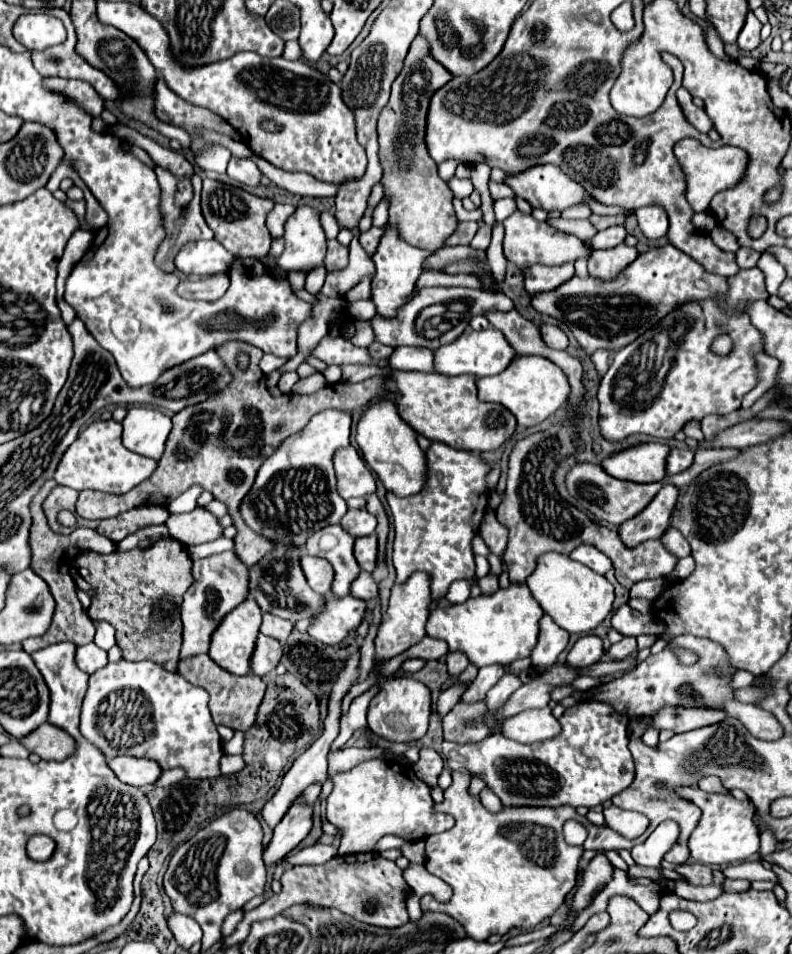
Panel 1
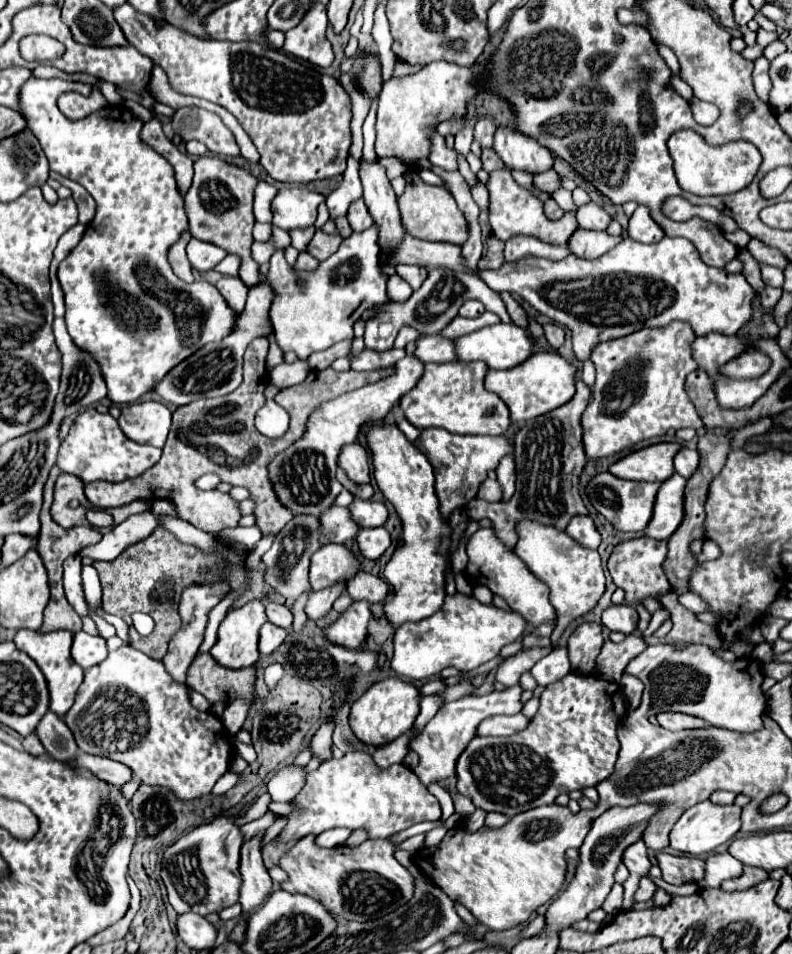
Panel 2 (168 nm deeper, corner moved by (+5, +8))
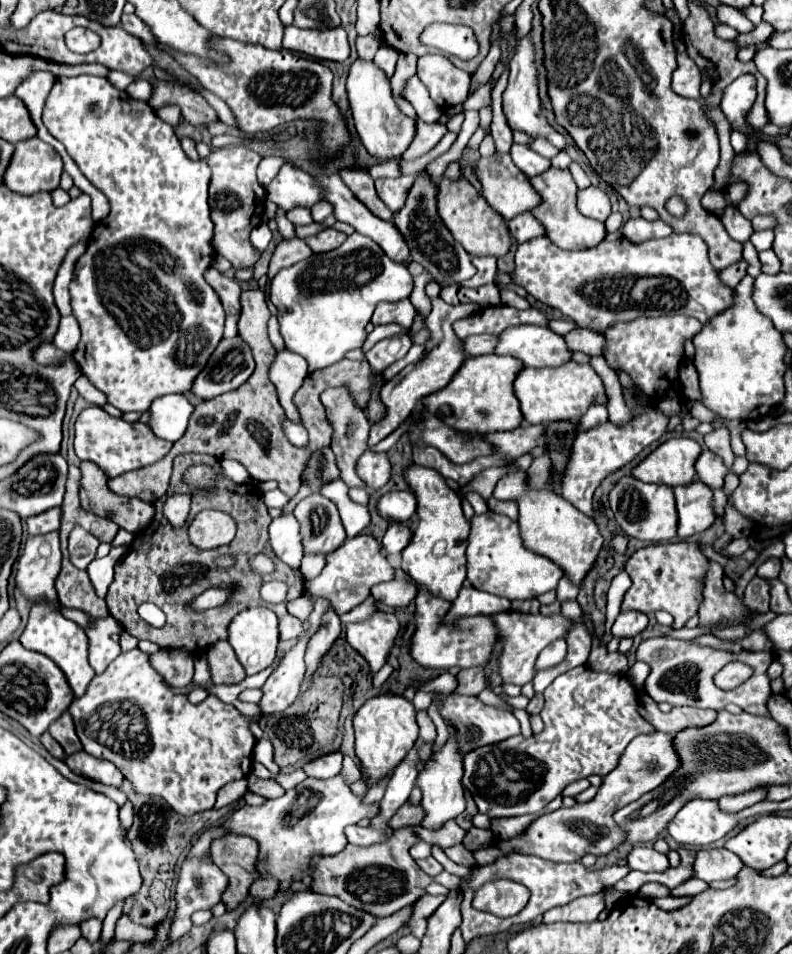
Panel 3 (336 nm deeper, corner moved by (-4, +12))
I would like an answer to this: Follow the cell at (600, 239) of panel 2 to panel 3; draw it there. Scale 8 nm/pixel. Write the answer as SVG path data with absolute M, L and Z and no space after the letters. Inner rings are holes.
M551 167L545 173L533 177L531 183L539 191L539 195L543 197L543 205L539 205L539 209L535 209L533 215L543 223L547 237L551 241L555 241L557 247L561 247L565 251L579 251L579 249L597 247L605 239L605 235L607 235L605 225L595 221L595 219L581 215L581 211L577 209L577 197L575 197L577 185L575 185L569 169Z

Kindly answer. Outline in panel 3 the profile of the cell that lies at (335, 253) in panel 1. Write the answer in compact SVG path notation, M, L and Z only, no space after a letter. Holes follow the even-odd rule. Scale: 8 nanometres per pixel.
M329 227L329 229L321 231L315 237L305 237L305 243L313 249L313 253L325 253L325 251L337 249L345 239L347 239L347 235L343 235L343 233L335 231L333 227Z

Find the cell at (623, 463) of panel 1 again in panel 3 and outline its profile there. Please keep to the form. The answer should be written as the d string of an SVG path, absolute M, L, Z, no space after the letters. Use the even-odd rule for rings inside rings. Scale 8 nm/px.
M675 437L649 453L631 473L635 479L645 483L661 483L669 487L687 485L695 479L693 463L699 453L701 447L697 441Z

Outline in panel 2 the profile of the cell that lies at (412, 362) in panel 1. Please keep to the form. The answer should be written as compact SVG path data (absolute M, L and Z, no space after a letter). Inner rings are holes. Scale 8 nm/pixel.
M442 335L438 337L420 337L416 347L416 357L424 363L448 363L456 359L454 353L454 341L446 339Z

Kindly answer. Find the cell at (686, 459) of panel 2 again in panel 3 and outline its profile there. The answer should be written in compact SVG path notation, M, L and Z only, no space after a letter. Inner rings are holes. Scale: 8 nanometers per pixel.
M703 449L701 455L695 461L695 471L697 471L697 479L699 481L703 481L711 489L715 489L715 487L723 485L727 467L723 465L721 457L717 457L715 453L711 453L709 449Z

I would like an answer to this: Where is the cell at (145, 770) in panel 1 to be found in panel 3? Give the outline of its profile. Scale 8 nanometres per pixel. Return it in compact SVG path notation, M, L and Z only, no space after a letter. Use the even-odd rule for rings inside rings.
M79 751L73 753L65 759L65 763L77 773L77 775L85 775L93 781L101 781L105 785L121 785L125 781L123 773L119 771L117 765L113 765L107 759L97 759L93 755L89 755L87 751Z

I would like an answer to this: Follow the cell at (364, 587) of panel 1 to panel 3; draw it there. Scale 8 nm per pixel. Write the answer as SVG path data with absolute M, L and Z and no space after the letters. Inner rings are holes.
M397 579L379 583L375 585L375 589L371 589L371 597L375 597L387 607L407 607L415 599L415 595L417 595L417 587L413 583L397 581Z

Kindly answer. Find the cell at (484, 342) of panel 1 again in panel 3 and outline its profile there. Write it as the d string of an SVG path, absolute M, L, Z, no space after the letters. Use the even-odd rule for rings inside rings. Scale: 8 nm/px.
M517 325L511 329L505 329L497 335L495 355L511 355L523 363L523 367L557 367L571 359L569 349L561 335L553 333L549 327L537 327L537 325Z

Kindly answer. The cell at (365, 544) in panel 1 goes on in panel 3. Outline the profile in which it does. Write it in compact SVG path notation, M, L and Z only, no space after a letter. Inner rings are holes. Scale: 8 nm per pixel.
M391 521L387 531L385 531L385 535L383 535L383 539L381 539L381 543L383 543L383 549L387 553L401 553L407 547L409 539L411 539L409 527Z

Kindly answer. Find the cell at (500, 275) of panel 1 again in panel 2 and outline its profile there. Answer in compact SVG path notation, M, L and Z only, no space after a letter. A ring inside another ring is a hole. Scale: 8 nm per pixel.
M476 175L476 183L470 187L470 191L472 191L474 201L480 205L480 209L488 209L488 191L486 191L484 183L478 179L478 175Z

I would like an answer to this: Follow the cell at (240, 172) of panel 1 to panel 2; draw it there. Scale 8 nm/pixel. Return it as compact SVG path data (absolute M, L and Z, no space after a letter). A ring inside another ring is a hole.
M180 107L172 115L172 129L182 141L202 141L210 153L238 157L240 149L234 141L230 129L220 121L220 117L202 107Z

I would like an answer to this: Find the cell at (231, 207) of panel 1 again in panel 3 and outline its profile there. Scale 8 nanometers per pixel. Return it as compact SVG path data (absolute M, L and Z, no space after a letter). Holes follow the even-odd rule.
M221 147L213 149L205 159L211 167L211 183L209 183L209 207L213 229L213 247L219 255L227 257L235 269L253 267L261 251L255 249L249 241L249 233L261 225L261 215L265 211L265 189L257 183L257 165L261 155L251 151L249 147Z

